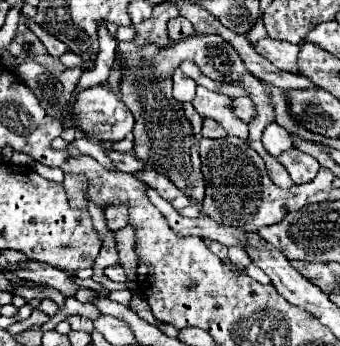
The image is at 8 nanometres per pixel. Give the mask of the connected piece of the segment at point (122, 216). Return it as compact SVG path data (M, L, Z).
M114 204L114 206L108 206L106 208L106 222L108 222L108 228L110 230L120 230L128 224L128 208L126 204Z

